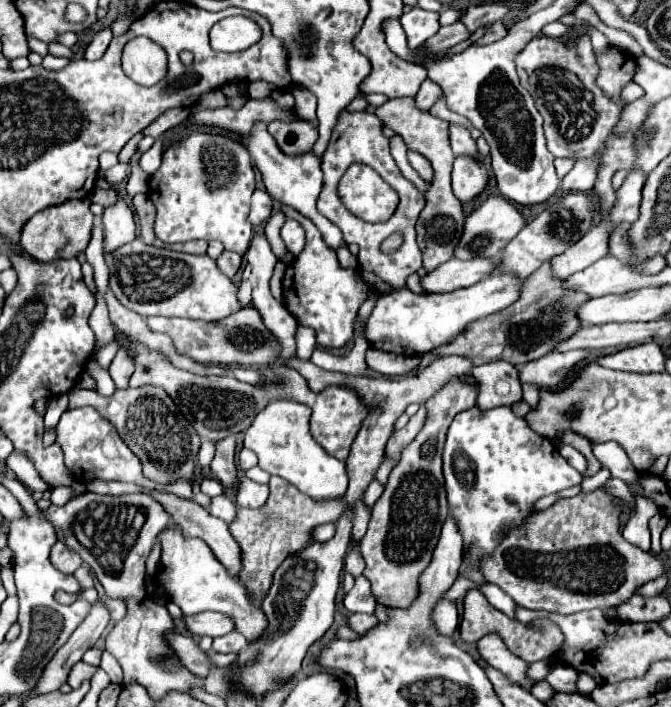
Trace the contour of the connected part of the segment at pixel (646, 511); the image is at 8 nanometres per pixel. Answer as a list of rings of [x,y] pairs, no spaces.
[[[637,508],[635,516],[629,518],[625,530],[623,530],[623,538],[629,540],[631,544],[639,546],[641,550],[649,550],[651,548],[651,534],[649,534],[649,528],[647,528],[647,522],[649,518],[653,516],[653,510],[651,508]]]

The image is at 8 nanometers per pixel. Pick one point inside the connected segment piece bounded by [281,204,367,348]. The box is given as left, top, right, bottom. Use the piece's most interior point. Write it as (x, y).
(325, 296)

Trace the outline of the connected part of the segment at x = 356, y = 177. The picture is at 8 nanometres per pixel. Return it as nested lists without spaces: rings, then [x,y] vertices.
[[[354,163],[339,182],[341,202],[365,222],[381,222],[398,204],[397,193],[369,166]]]

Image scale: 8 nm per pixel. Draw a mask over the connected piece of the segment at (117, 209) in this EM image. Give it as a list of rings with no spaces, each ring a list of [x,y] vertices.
[[[119,200],[117,204],[105,208],[103,228],[105,228],[105,252],[111,252],[137,238],[133,210],[125,204],[125,200]]]

